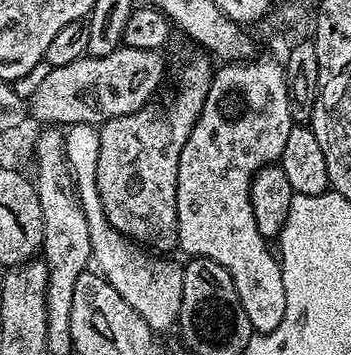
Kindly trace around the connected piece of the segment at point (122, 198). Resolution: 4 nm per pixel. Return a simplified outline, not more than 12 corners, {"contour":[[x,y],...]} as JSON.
{"contour":[[182,66],[165,109],[100,125],[97,189],[115,230],[177,248],[179,154],[215,71]]}

